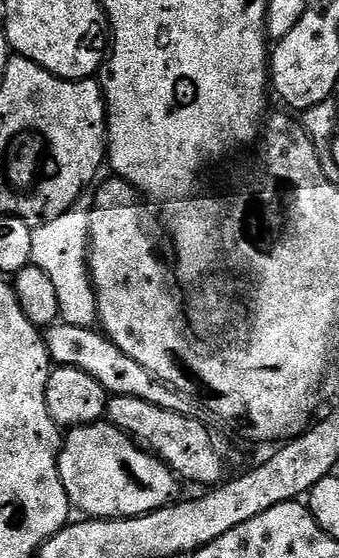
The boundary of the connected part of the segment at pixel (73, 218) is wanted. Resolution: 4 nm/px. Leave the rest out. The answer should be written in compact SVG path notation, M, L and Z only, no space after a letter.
M81 195L76 206L54 221L46 221L32 233L32 263L54 285L58 297L60 319L70 326L95 328L98 323L96 313L96 294L92 288L92 275L88 272L88 234L90 233L90 212L92 195Z

